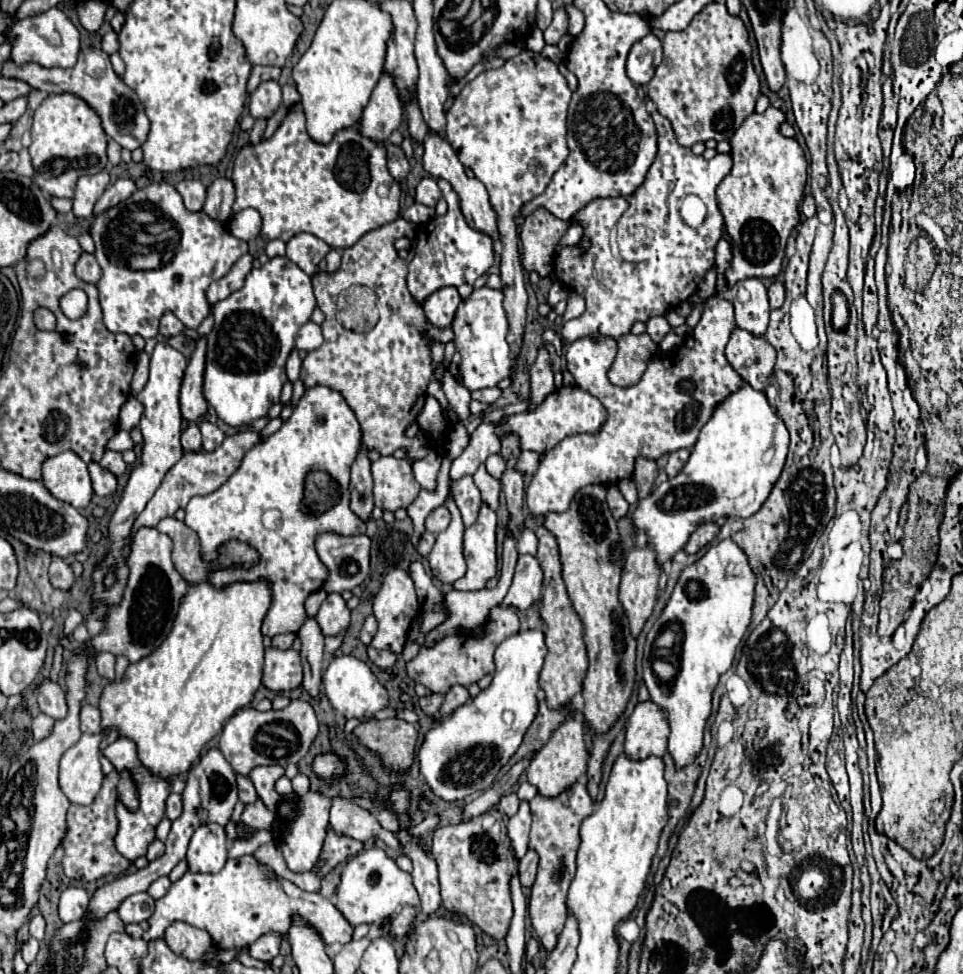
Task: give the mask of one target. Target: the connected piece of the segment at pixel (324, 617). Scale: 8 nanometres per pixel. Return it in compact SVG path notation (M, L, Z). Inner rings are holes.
M329 593L315 619L317 619L323 635L337 635L341 629L345 629L349 625L351 611L347 609L345 599L339 593Z

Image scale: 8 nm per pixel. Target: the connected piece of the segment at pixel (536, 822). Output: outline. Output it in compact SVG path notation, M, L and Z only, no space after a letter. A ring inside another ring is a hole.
M577 781L557 797L543 797L537 795L531 799L531 841L529 847L539 853L539 871L537 881L533 883L531 897L529 897L529 915L533 929L539 937L541 947L551 953L559 935L567 921L567 891L571 879L575 877L575 855L579 849L579 827L585 817L593 813L593 801L587 793L585 783Z

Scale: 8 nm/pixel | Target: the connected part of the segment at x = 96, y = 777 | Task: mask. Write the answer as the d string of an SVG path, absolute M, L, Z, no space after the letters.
M81 735L81 739L61 757L59 787L71 803L89 805L103 783L99 763L101 735Z

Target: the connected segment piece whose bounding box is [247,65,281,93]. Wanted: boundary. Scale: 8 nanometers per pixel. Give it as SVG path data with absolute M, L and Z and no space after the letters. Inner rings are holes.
M255 65L251 69L249 81L247 81L247 91L253 93L259 83L269 81L269 79L279 79L279 75L281 75L281 67L261 67L261 65Z

